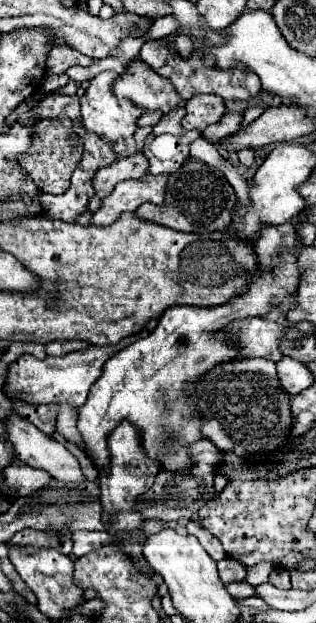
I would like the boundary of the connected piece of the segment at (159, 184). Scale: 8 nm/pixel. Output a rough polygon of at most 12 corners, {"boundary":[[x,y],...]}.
{"boundary":[[169,174],[125,180],[103,200],[93,224],[111,224],[143,202],[165,202]]}

